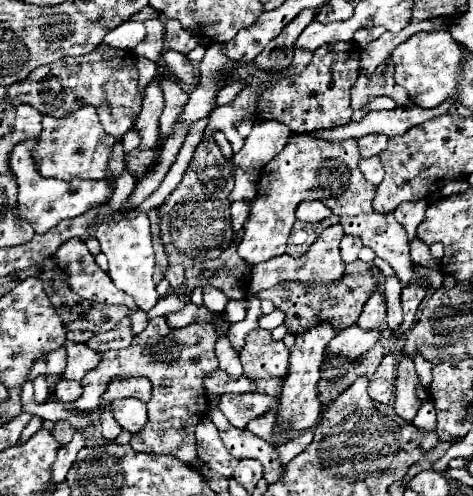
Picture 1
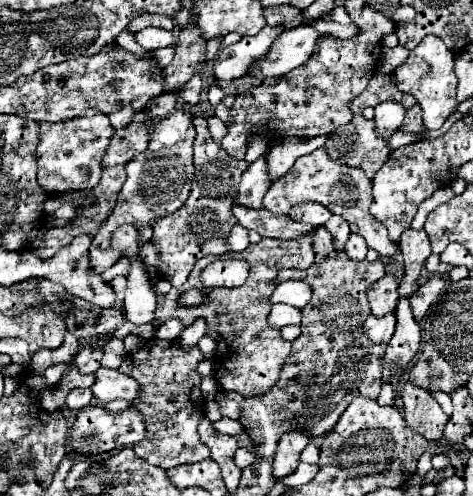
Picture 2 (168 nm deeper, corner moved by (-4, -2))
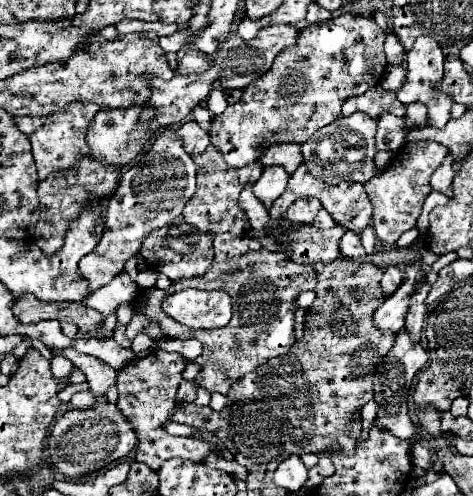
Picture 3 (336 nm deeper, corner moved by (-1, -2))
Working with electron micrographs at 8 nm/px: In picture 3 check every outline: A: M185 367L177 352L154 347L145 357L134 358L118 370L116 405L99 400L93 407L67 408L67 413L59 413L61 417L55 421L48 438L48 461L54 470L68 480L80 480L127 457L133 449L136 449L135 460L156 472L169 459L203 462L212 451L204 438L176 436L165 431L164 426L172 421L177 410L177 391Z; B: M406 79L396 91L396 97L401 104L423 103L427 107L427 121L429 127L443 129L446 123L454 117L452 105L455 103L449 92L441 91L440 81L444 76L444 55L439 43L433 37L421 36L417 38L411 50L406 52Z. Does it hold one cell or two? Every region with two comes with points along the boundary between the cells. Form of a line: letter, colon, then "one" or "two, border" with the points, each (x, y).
A: two, border (116, 403), (120, 412), (136, 432), (136, 448)
B: one

